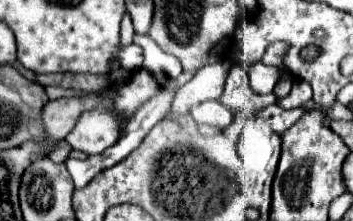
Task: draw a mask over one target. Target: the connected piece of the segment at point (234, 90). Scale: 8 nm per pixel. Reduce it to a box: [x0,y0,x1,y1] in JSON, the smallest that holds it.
[218,65,276,119]

